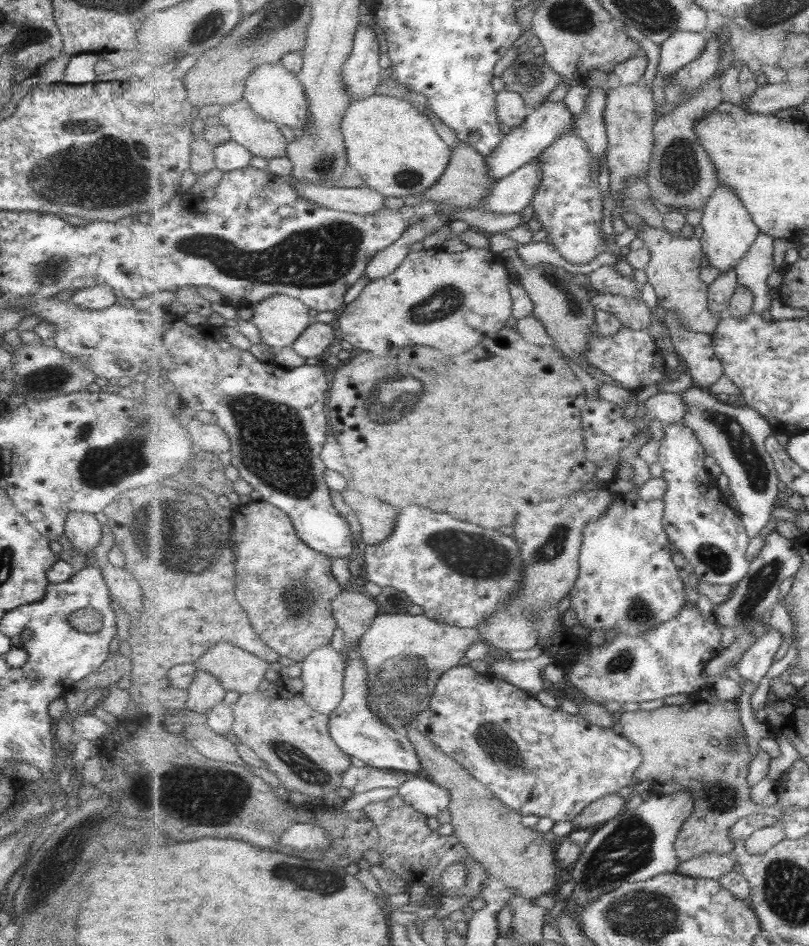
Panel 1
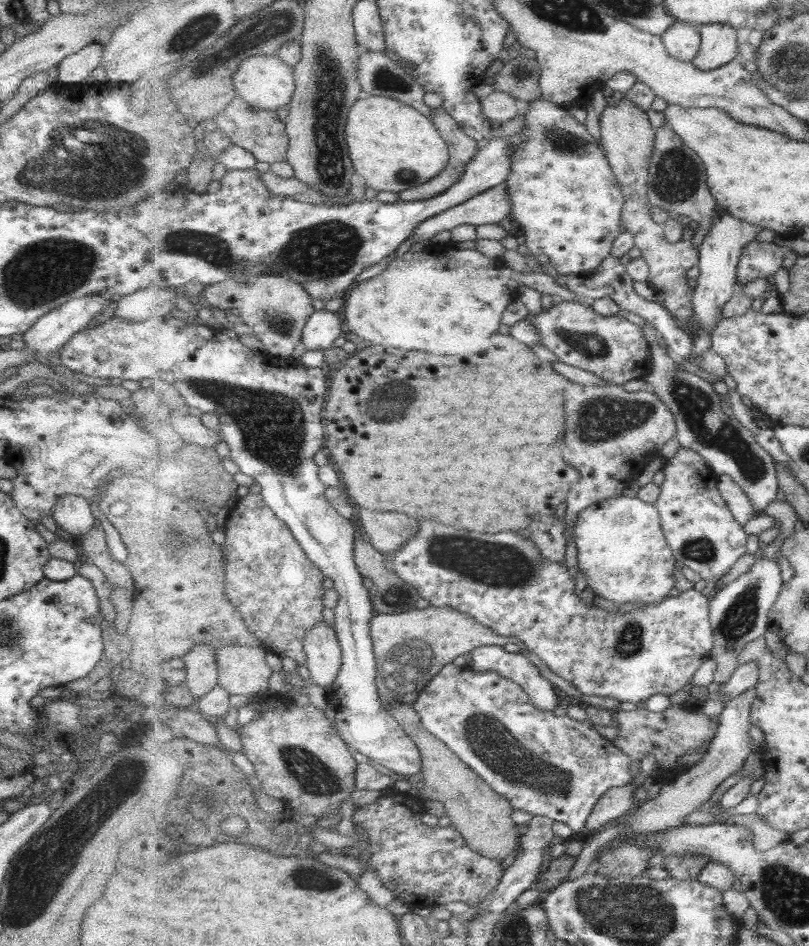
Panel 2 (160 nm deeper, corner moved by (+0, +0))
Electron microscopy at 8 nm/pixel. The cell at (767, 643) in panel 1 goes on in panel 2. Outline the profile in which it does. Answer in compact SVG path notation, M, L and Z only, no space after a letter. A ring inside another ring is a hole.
M756 661L738 665L733 676L726 683L720 685L719 683L711 682L707 686L709 692L707 698L724 700L724 702L731 701L736 696L739 696L741 692L747 692L750 688L755 687L759 679L759 665Z

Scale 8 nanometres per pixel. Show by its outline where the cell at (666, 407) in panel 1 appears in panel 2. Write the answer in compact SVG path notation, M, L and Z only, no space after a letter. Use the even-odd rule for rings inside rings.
M571 383L568 390L563 458L579 471L581 480L571 487L566 498L563 535L567 540L567 550L564 565L575 579L579 564L573 527L579 513L596 502L623 494L648 462L660 456L659 450L677 434L677 427L673 412L661 401L661 396L646 387L638 392L627 392L615 383L603 386Z

